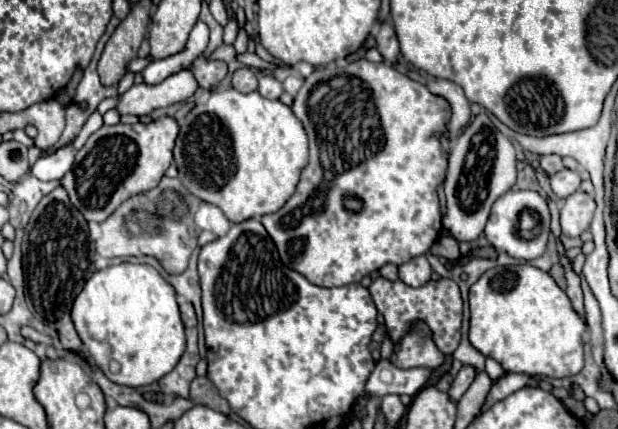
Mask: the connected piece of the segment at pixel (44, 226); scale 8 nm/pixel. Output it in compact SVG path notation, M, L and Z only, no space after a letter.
M60 185L38 203L30 223L26 225L26 235L22 241L22 269L26 283L24 293L32 315L58 331L56 337L60 340L60 346L55 349L72 351L84 357L88 363L90 359L84 355L82 341L70 319L70 307L84 283L90 279L90 271L94 271L92 263L94 255L88 241L88 223L82 213L72 207L66 189Z

